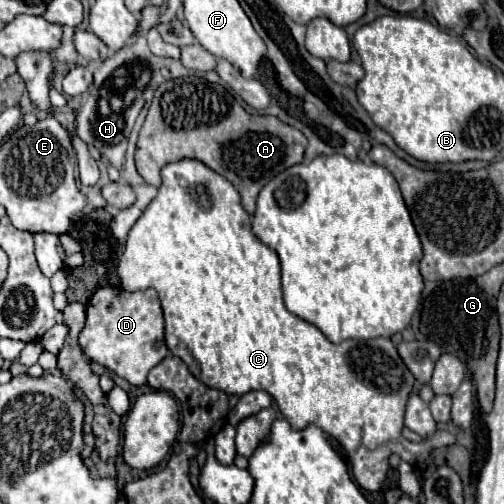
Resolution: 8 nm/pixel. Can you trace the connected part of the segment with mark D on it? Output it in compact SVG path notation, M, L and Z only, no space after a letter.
M104 286L96 290L86 308L86 326L80 332L82 350L98 364L134 386L146 384L148 372L168 356L164 344L164 316L156 290L126 292Z

